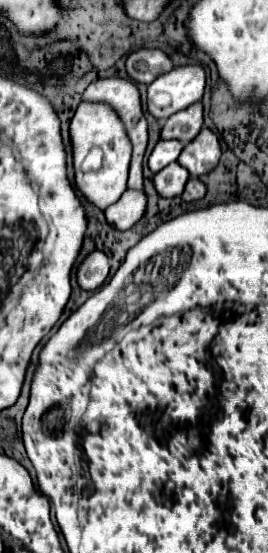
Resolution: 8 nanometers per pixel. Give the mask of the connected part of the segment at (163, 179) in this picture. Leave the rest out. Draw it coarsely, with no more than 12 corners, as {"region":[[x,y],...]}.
{"region":[[178,162],[154,176],[162,198],[182,194],[188,172]]}

